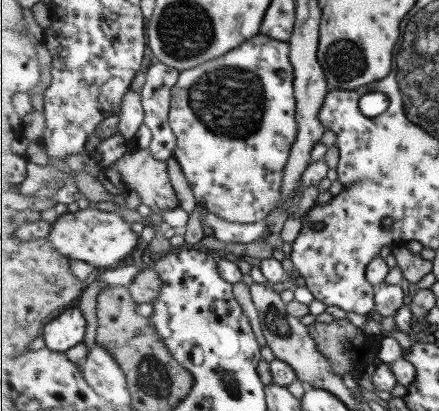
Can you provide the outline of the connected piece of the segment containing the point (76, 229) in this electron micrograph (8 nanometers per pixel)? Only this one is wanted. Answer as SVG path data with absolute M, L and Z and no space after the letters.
M86 208L78 210L76 213L63 214L51 224L49 232L49 239L54 243L54 248L66 255L71 260L79 259L79 261L86 261L95 267L111 267L111 265L119 265L123 263L137 247L139 235L131 229L131 225L121 218L116 212L107 213L107 211L99 211L99 209Z

